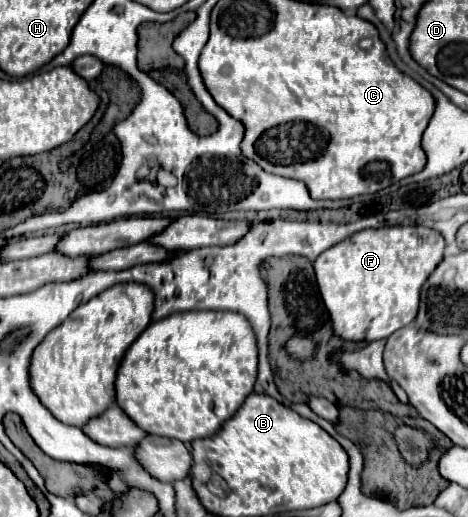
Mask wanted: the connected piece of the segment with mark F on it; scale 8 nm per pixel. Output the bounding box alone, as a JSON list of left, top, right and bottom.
[314,225,444,341]

